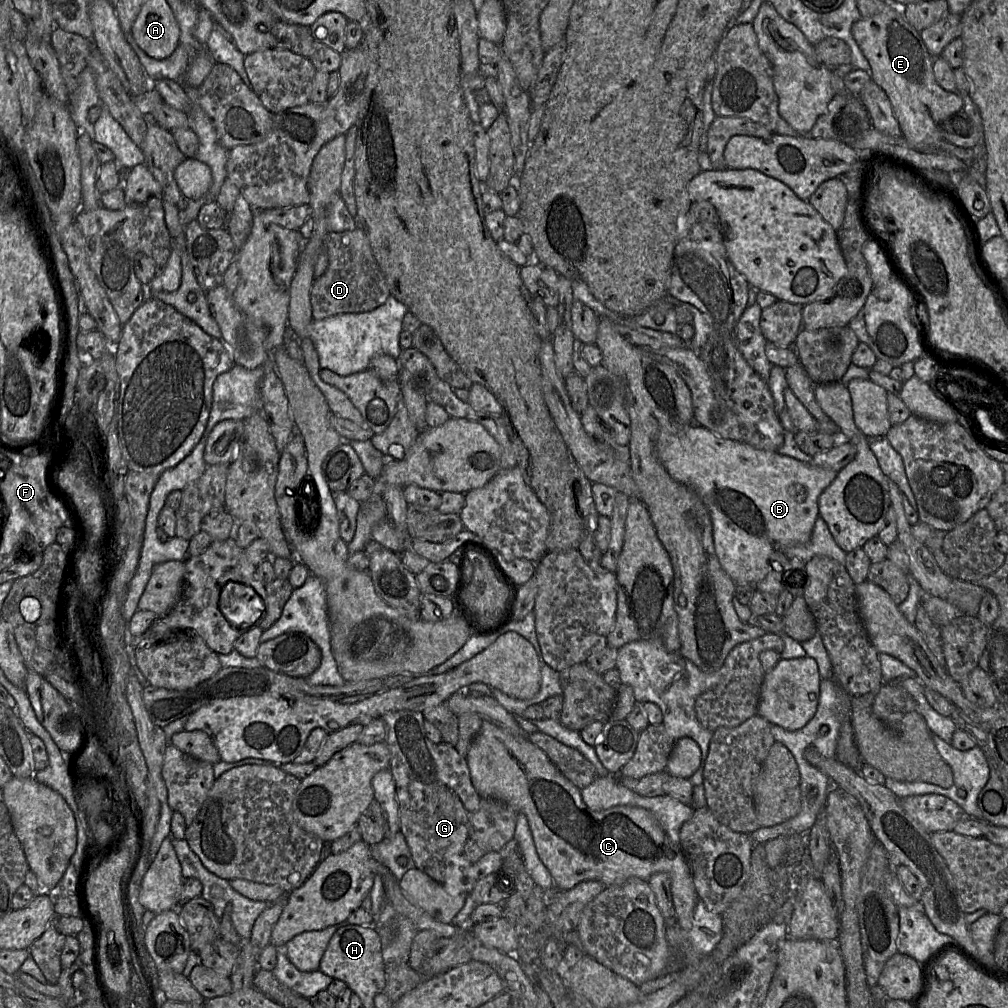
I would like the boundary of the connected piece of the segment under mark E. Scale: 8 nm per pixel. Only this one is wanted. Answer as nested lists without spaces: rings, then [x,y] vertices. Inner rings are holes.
[[[890,4],[878,14],[860,18],[852,25],[851,34],[870,64],[872,81],[890,100],[902,135],[909,146],[920,152],[945,152],[935,150],[935,146],[944,141],[941,124],[951,114],[963,110],[963,99],[958,93],[944,90],[936,82],[933,57],[929,54],[920,33],[905,20],[901,7]]]

